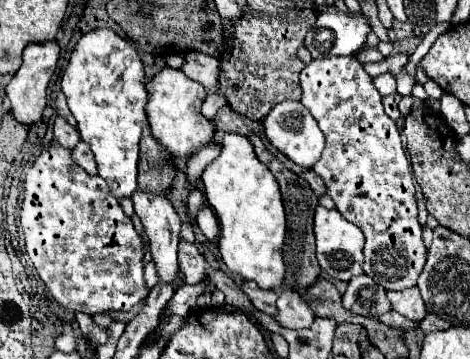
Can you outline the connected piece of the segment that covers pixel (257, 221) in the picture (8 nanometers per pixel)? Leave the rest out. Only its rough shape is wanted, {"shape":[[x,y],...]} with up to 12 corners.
{"shape":[[249,137],[201,177],[231,273],[277,289],[287,219]]}

